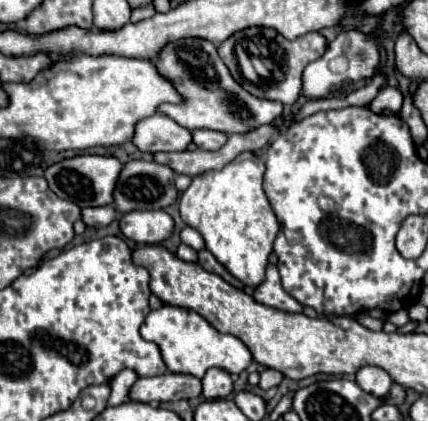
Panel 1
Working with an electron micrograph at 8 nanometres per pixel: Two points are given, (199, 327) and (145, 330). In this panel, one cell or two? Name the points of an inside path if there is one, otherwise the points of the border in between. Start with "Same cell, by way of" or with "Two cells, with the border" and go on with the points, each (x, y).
Same cell, by way of (202, 332), (172, 332)

